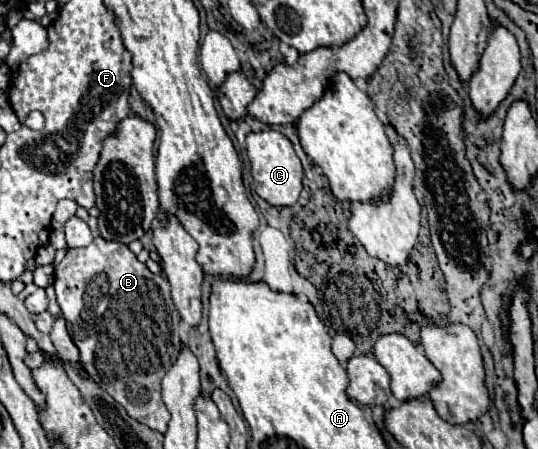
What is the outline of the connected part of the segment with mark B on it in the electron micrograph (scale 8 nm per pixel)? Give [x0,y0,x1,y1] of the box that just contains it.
[54,237,182,433]

